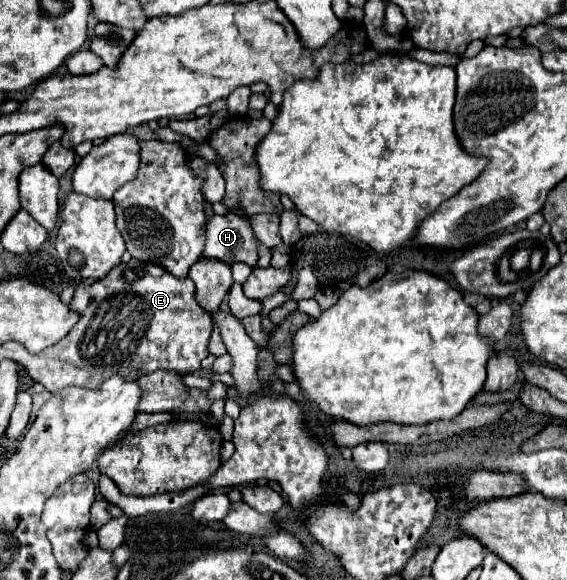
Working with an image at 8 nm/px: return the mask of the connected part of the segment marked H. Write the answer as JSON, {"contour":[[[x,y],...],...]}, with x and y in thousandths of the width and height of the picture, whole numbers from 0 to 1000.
{"contour":[[[414,369],[376,372],[362,390],[362,407],[358,445],[376,445],[397,455],[429,452],[450,462],[457,448],[453,414],[436,376]]]}

